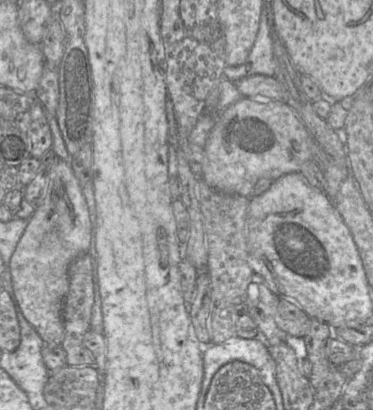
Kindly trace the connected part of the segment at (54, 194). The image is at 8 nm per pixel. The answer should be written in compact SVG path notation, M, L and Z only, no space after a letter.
M54 158L43 197L29 218L9 263L12 288L21 312L46 344L61 346L63 341L68 269L77 257L88 253L91 230L88 206L71 163Z

